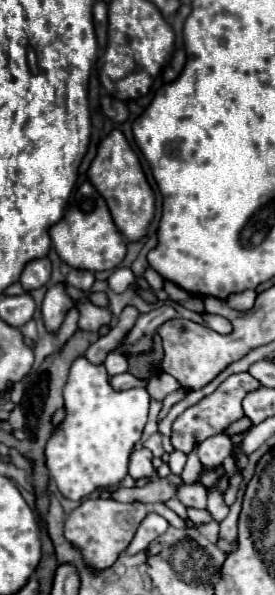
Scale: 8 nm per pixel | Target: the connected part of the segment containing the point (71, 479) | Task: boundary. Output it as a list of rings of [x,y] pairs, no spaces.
[[[79,357],[71,365],[63,397],[67,417],[53,431],[45,457],[51,479],[57,483],[59,491],[67,499],[79,501],[97,487],[119,485],[127,475],[129,455],[141,439],[141,431],[147,423],[149,393],[145,387],[115,391],[109,385],[105,365],[91,365],[85,357]]]

